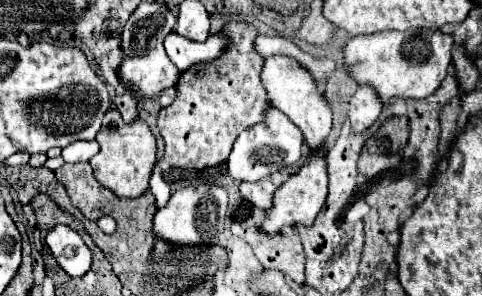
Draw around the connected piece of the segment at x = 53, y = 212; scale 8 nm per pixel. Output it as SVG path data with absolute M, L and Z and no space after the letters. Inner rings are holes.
M44 193L36 195L36 197L30 201L30 205L34 207L36 217L38 217L38 225L40 225L42 229L50 229L50 227L54 227L54 225L58 225L58 223L66 223L66 225L70 225L76 233L80 233L80 235L84 237L84 241L88 241L88 233L84 233L82 223L80 223L78 219L74 219L74 215L62 211L48 195L44 195Z

